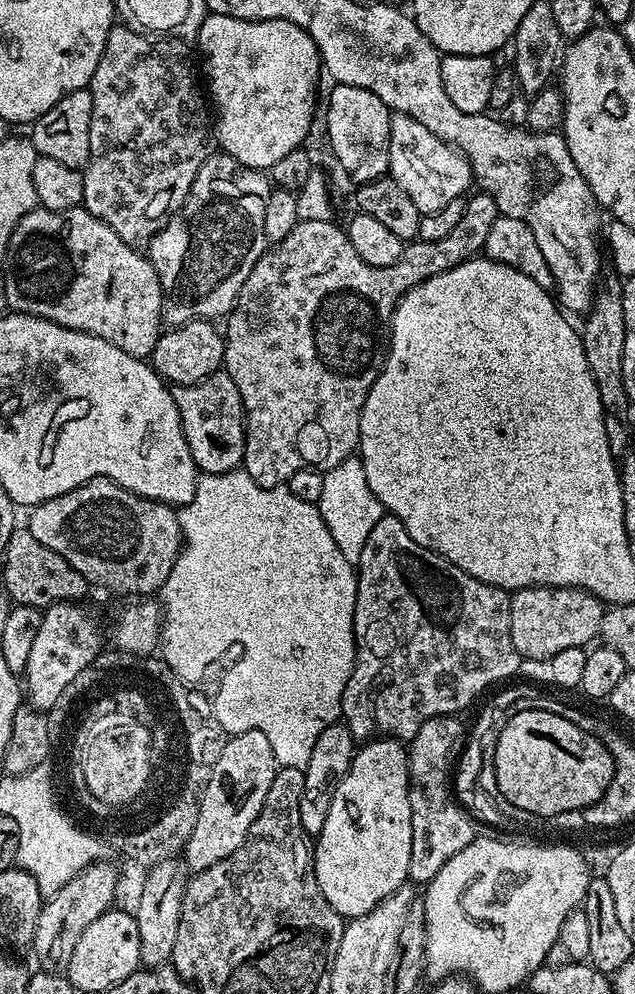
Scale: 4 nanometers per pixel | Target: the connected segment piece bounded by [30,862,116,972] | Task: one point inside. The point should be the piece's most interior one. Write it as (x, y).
(63, 917)

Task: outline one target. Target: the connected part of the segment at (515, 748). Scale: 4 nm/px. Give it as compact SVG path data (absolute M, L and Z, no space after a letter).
M526 708L508 719L496 740L494 763L496 766L496 785L503 799L515 807L532 811L541 818L555 818L570 810L587 810L606 794L612 781L614 766L608 747L596 736L583 732L566 718L558 714Z

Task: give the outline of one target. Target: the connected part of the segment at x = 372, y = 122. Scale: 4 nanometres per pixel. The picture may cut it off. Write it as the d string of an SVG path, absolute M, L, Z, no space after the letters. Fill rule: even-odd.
M336 84L328 96L328 144L340 168L357 185L389 175L388 143L393 113L377 96L361 88Z

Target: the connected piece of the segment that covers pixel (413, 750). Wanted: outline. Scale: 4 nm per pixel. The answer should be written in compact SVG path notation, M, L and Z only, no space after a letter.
M455 715L435 716L414 734L408 757L408 793L410 794L410 870L408 880L416 886L427 886L458 850L466 850L478 831L464 808L456 804L452 793L452 767L457 766L465 749L464 728Z

